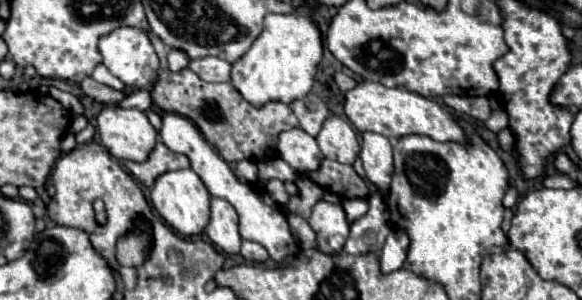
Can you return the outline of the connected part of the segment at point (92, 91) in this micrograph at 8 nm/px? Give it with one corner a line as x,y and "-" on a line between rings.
91,76
85,78
79,86
81,86
81,90
83,90
89,98
93,98
93,100
97,100
97,102
113,104
113,102
119,102
119,100
123,98
123,92
113,90
113,88
105,86
105,84
99,84
99,82
95,82

